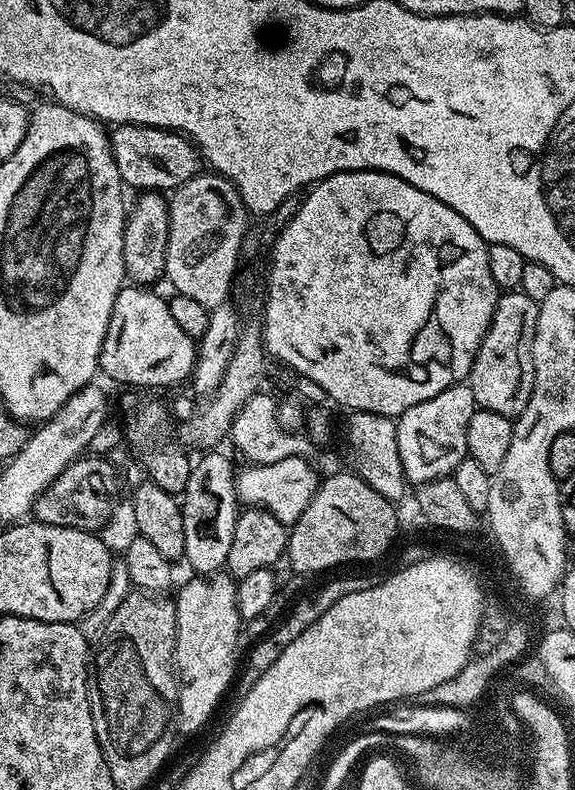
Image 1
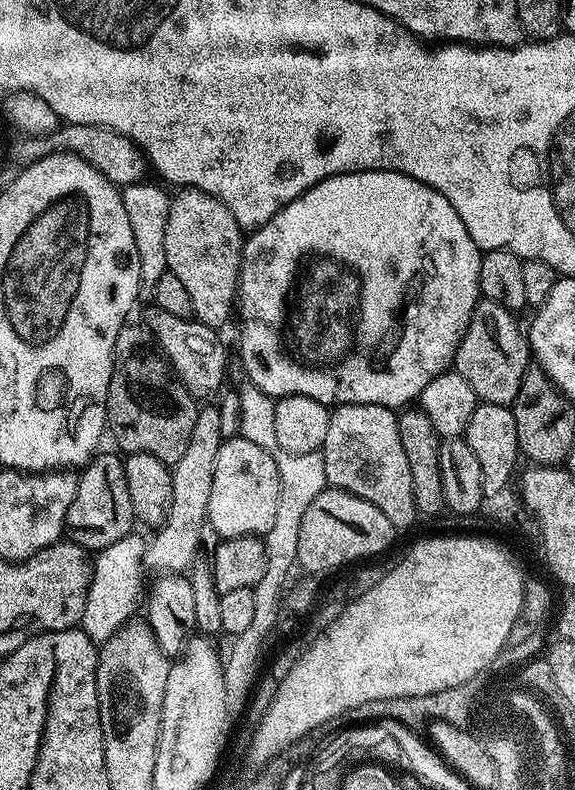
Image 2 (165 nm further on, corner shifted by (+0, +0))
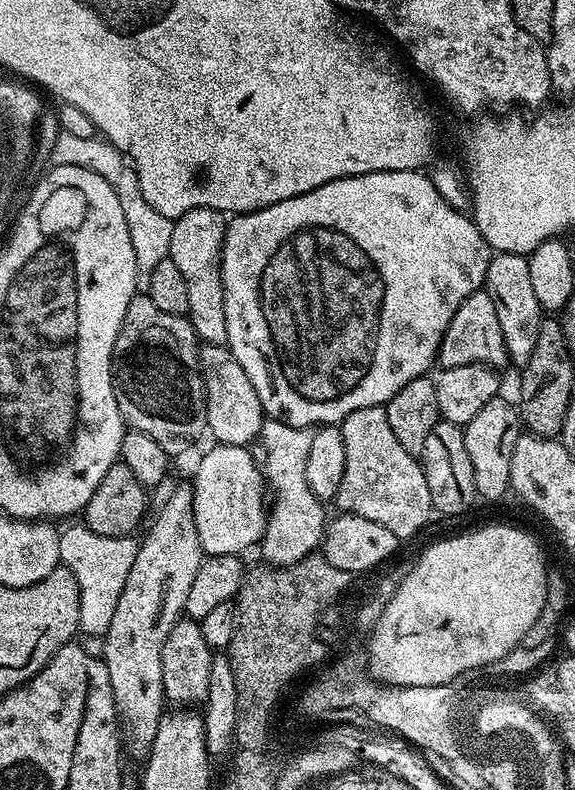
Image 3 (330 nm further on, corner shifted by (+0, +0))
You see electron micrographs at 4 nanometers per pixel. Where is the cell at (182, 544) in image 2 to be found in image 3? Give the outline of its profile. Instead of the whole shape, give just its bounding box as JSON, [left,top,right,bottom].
[102,482,206,758]

